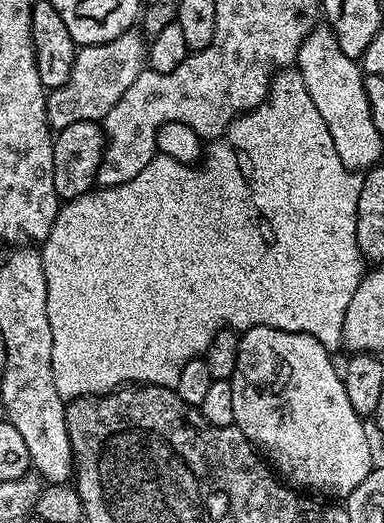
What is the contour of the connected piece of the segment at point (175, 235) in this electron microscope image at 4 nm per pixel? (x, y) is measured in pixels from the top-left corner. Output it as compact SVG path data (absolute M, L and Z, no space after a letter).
M281 69L272 76L267 92L267 101L262 101L256 107L246 110L244 113L237 116L232 123L229 124L223 137L218 137L212 140L211 145L206 146L203 151L203 164L205 163L205 171L193 171L188 163L174 163L171 157L163 154L156 154L153 156L153 162L149 163L144 169L139 172L137 176L140 179L157 179L157 203L153 203L153 199L149 199L149 207L157 207L157 211L141 211L141 217L137 211L133 209L123 209L111 215L104 215L101 219L91 219L91 217L84 217L81 212L74 213L70 219L65 217L58 217L55 225L51 229L51 233L45 238L43 244L43 258L41 264L43 265L43 277L47 283L47 321L51 321L51 373L55 381L55 389L60 393L61 398L68 401L71 399L78 399L84 395L104 395L107 391L116 391L117 388L126 385L152 385L154 387L171 387L176 388L179 381L179 373L183 369L183 365L187 365L187 361L192 359L199 359L204 356L206 344L203 342L203 335L185 335L185 317L177 319L177 290L176 286L171 285L165 278L168 277L168 267L174 267L177 270L177 275L181 279L186 279L187 290L191 293L191 301L188 306L192 307L196 315L202 314L206 317L206 324L213 325L213 323L221 323L217 325L237 325L233 323L243 323L242 325L254 324L269 324L271 327L279 330L294 331L299 334L309 333L311 337L315 337L328 349L335 349L335 347L342 346L342 335L344 333L344 325L342 319L347 316L347 307L351 302L351 297L354 296L359 282L359 272L357 273L357 263L361 256L361 250L355 239L355 217L357 216L357 188L359 186L358 180L351 177L350 172L341 166L339 161L339 153L335 153L333 142L331 141L331 132L327 129L327 125L323 121L323 116L320 115L319 109L315 109L315 101L311 101L311 93L307 93L307 85L303 85L303 77L300 71L296 69Z

